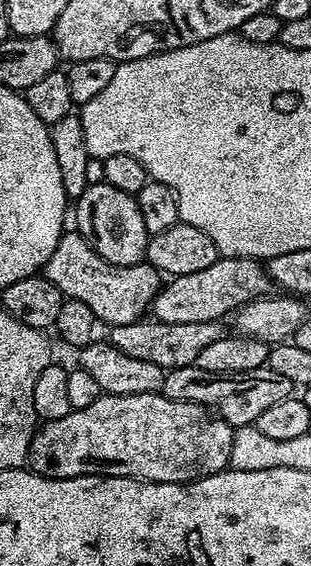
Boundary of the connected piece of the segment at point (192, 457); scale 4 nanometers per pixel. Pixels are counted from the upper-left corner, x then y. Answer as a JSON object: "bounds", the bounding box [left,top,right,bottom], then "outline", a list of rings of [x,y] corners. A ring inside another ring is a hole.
{"bounds":[27,392,234,484],"outline":[[[160,392],[122,396],[103,394],[91,402],[91,406],[74,408],[67,418],[44,421],[33,434],[27,464],[32,471],[52,480],[76,476],[130,476],[132,480],[150,480],[156,484],[188,484],[229,468],[233,429],[234,425],[203,405],[172,400]]]}

